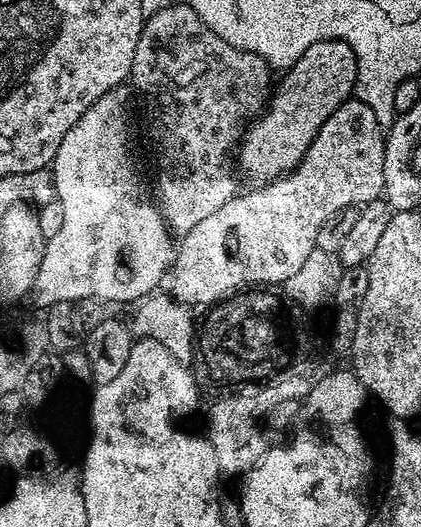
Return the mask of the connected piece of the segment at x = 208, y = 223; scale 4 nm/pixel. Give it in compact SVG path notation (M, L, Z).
M348 100L340 104L337 112L333 112L333 116L329 116L329 120L325 120L325 124L321 124L321 132L317 132L313 144L307 149L299 165L290 174L285 174L283 177L260 185L258 188L251 188L255 190L249 191L248 194L236 193L228 202L221 204L221 208L209 212L209 216L205 216L205 220L197 220L197 224L193 224L193 228L189 228L189 232L178 239L175 261L169 271L170 295L187 308L190 308L190 306L210 308L216 302L222 302L224 298L242 291L244 288L275 288L278 282L279 285L286 284L289 276L294 276L295 273L301 272L301 264L305 264L305 260L309 260L309 256L315 251L317 232L323 222L328 222L334 214L339 214L342 210L362 208L368 202L373 201L374 198L378 198L384 193L386 147L385 132L381 128L381 124L377 124L377 116L373 116L373 108L369 108L369 104L358 100Z

